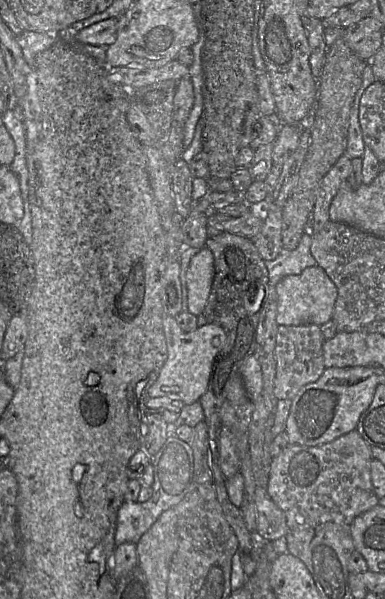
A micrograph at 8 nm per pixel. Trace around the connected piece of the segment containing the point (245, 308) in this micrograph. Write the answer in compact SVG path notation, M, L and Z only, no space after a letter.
M229 232L208 237L206 246L214 256L215 273L207 304L203 315L207 324L219 325L226 334L226 342L215 357L215 367L212 369L206 393L200 398L205 420L208 425L212 451L212 468L218 500L224 515L232 527L242 554L255 556L258 561L258 545L260 541L255 533L248 530L241 508L235 506L229 498L226 478L220 468L220 451L218 437L222 427L221 404L223 393L229 377L239 371L240 364L254 354L256 350L257 328L263 309L263 300L268 293L269 274L265 261L260 256L253 239Z

